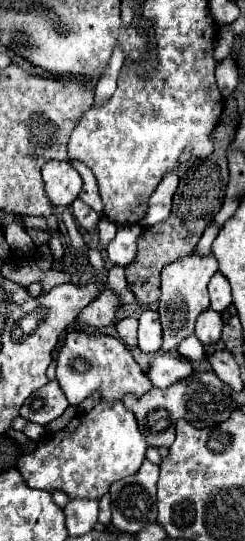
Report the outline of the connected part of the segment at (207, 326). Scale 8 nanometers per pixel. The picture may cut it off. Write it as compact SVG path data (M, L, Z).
M213 310L203 312L203 314L199 316L197 324L195 324L195 336L197 336L203 344L207 344L207 346L219 342L221 330L223 330L221 316L219 316L217 312L213 312Z

